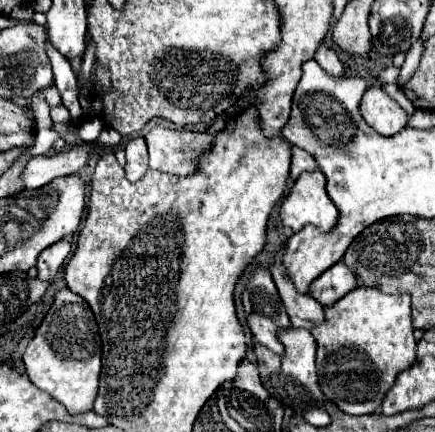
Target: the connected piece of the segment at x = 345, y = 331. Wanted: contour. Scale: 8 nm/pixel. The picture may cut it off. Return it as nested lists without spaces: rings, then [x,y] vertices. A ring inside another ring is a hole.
[[[357,287],[335,305],[323,307],[325,319],[311,329],[317,341],[317,375],[325,397],[349,415],[377,413],[397,373],[413,365],[417,341],[411,325],[409,295],[385,295]]]

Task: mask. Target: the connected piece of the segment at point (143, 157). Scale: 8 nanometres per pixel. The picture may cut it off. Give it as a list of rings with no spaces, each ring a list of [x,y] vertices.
[[[137,137],[137,139],[131,139],[125,147],[125,153],[127,153],[127,165],[125,165],[125,173],[127,173],[127,179],[129,181],[139,181],[145,171],[149,169],[149,157],[147,157],[147,145],[145,145],[145,139],[143,137]]]

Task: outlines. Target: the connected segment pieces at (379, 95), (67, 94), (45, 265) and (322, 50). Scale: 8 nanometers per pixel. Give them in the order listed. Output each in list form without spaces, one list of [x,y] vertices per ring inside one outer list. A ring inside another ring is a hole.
[[[377,85],[365,91],[361,99],[361,115],[367,121],[367,125],[383,137],[399,133],[409,119],[409,115],[399,107],[399,103]]]
[[[47,39],[47,55],[51,57],[53,79],[55,79],[55,87],[59,89],[59,93],[63,97],[63,105],[69,109],[73,119],[81,117],[81,105],[77,101],[77,95],[79,95],[77,79],[75,79],[75,73],[73,73],[69,61],[61,53],[57,53],[57,49],[51,45],[49,39]]]
[[[57,241],[57,245],[49,245],[49,249],[41,251],[39,255],[39,261],[37,261],[37,277],[41,281],[49,281],[57,275],[57,269],[63,265],[63,261],[67,259],[71,251],[71,243],[67,241]]]
[[[321,43],[315,51],[315,57],[313,57],[329,75],[335,75],[339,77],[343,73],[343,67],[341,67],[341,61],[337,57],[337,53],[333,49],[329,49],[325,43]]]

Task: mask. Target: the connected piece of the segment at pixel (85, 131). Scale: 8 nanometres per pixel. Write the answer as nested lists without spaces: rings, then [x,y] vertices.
[[[95,117],[90,121],[85,121],[78,129],[79,139],[86,142],[92,142],[100,135],[104,129],[104,124],[99,117]]]

